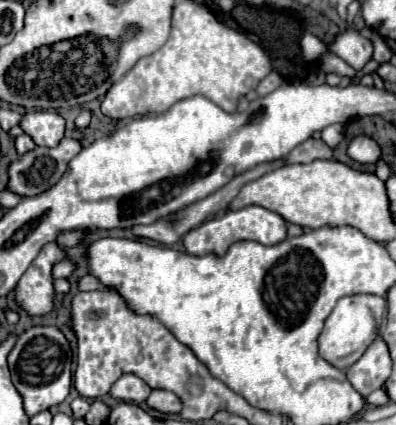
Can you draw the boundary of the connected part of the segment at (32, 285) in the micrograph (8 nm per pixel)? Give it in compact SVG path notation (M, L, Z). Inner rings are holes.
M46 244L38 258L30 264L26 274L16 286L16 304L32 316L44 316L54 306L52 288L52 264L62 260L62 250L58 244Z

